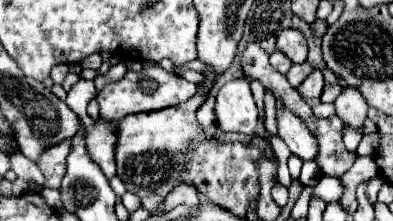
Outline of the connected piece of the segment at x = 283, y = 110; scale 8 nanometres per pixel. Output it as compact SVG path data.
M280 105L276 109L276 125L278 135L284 139L294 155L298 155L302 161L316 157L318 143L314 135L310 133L310 129L306 129L304 121L300 121L300 117L296 117L288 107Z

